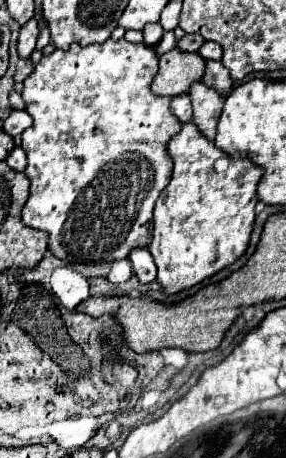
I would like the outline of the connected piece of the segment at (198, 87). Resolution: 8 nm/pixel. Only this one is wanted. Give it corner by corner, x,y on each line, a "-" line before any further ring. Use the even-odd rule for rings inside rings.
196,81
190,87
190,99
192,99
192,109
194,109
192,121
196,123
196,127
206,139
214,141
216,123
224,105
224,95
216,91
214,87
208,87
206,83

